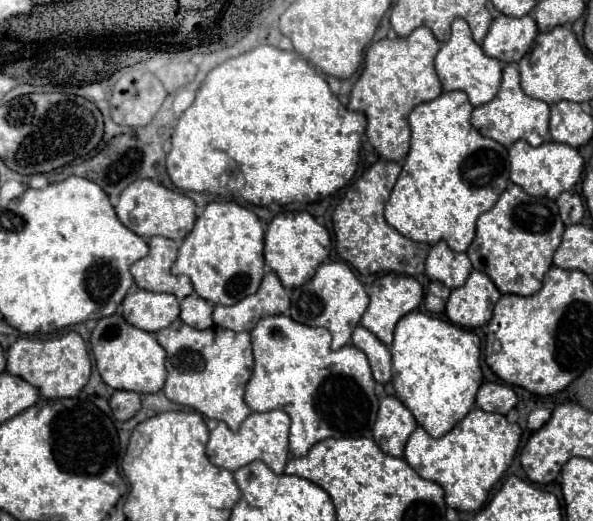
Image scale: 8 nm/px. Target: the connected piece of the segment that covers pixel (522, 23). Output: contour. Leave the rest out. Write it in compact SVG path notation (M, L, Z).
M499 16L497 20L493 20L481 48L487 56L503 64L511 64L519 62L523 54L527 54L535 36L537 36L537 24L531 16L521 18Z

